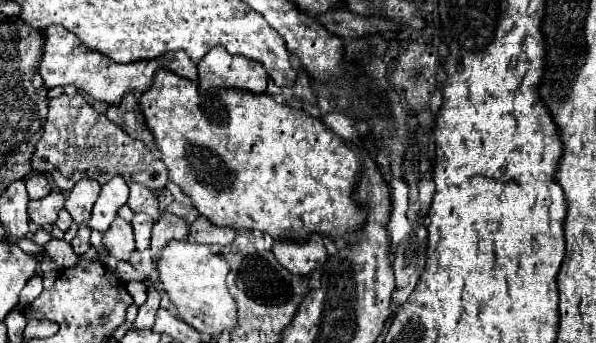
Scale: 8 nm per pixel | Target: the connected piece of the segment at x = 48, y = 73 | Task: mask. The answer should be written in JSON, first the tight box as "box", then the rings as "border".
{"box":[40,25,198,105],"border":[[[50,25],[46,31],[46,43],[44,43],[44,57],[40,63],[40,75],[46,83],[46,87],[66,87],[74,85],[78,89],[84,89],[90,97],[96,101],[104,101],[108,105],[116,105],[122,101],[122,97],[128,91],[140,91],[144,93],[146,87],[152,83],[152,75],[156,69],[168,69],[176,75],[182,75],[186,79],[196,81],[198,71],[196,65],[190,61],[190,57],[184,51],[168,53],[164,57],[158,57],[154,61],[138,61],[138,63],[115,63],[111,59],[106,59],[106,55],[86,47],[74,33],[70,33],[62,25]]]}

